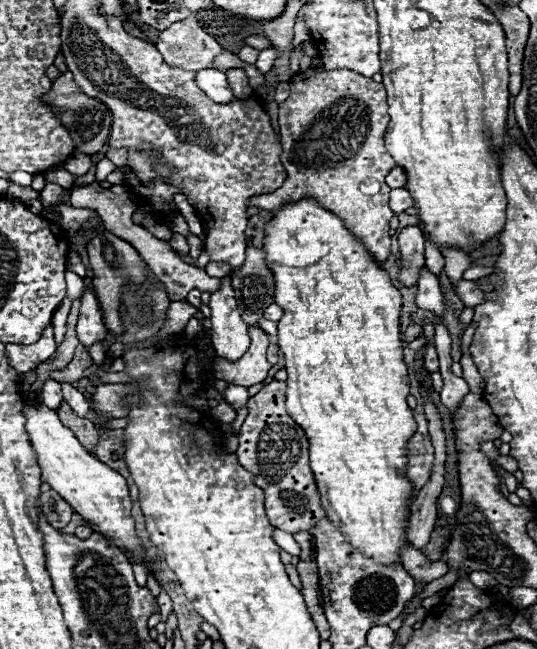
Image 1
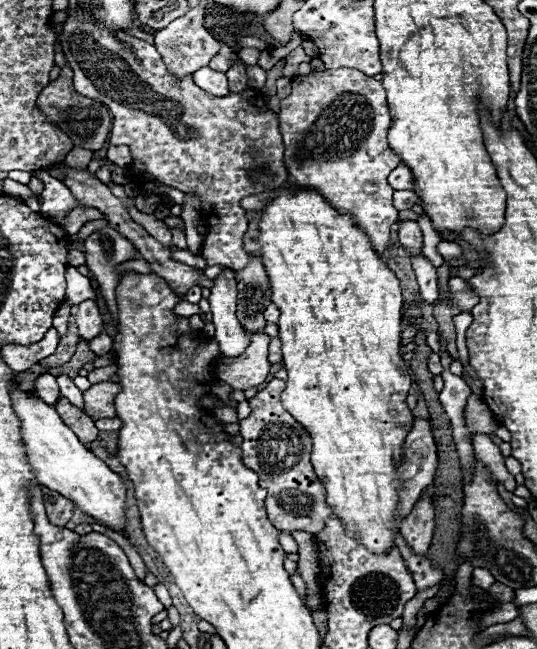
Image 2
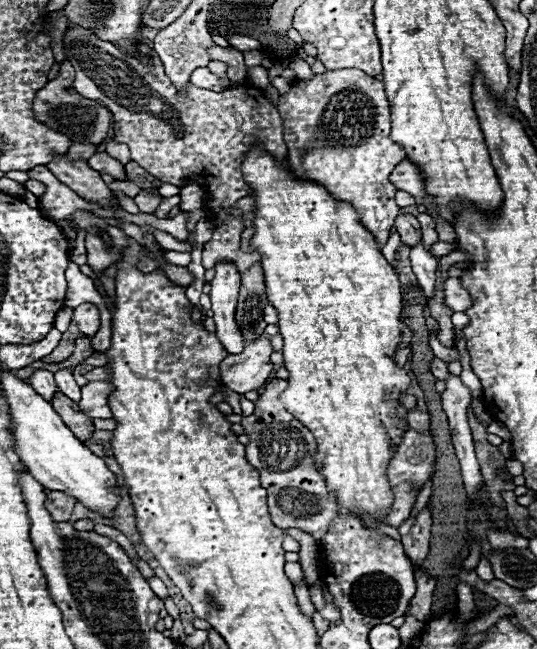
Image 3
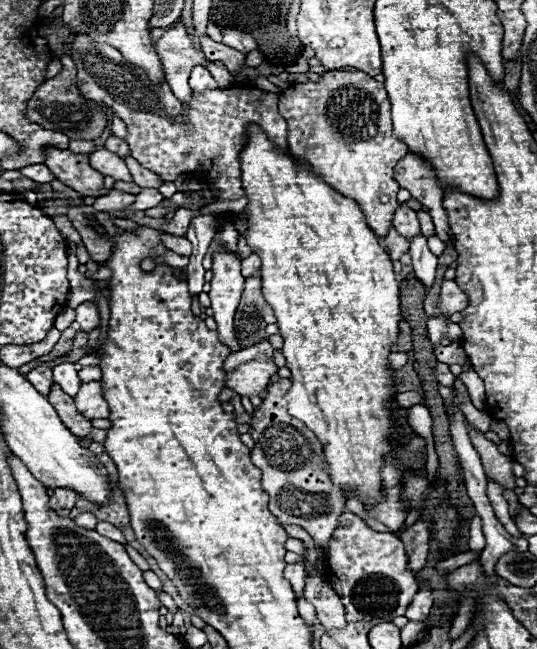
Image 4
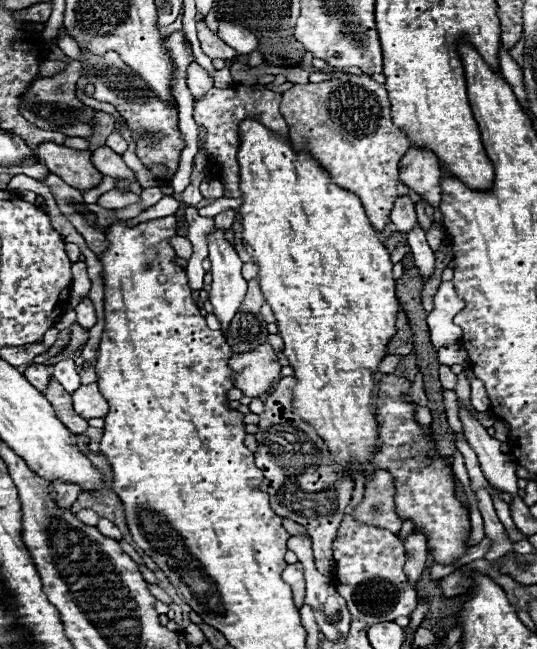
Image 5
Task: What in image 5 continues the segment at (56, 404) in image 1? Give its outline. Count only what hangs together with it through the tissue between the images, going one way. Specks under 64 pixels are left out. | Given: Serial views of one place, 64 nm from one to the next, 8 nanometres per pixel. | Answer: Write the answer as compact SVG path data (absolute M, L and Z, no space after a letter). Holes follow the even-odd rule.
M32 364L32 366L26 368L24 376L30 380L30 384L34 384L34 388L38 388L40 392L44 392L52 374L48 372L48 366L44 366L44 364Z

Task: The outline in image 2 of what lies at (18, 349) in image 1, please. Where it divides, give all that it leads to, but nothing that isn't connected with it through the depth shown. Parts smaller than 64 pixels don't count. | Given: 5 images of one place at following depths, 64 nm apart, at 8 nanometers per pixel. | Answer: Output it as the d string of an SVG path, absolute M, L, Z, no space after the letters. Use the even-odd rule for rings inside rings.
M48 328L46 336L38 344L26 346L18 344L6 344L2 346L2 358L14 372L24 372L30 366L38 364L42 358L56 352L58 346L58 334L54 328Z

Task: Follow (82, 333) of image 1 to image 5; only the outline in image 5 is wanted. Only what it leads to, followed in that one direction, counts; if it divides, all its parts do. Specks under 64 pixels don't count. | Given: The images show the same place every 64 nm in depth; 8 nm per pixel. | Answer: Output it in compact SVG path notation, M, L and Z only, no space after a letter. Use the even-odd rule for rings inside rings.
M84 298L76 308L76 314L78 314L78 324L82 326L82 328L86 328L86 330L90 330L94 324L96 324L96 312L94 312L94 306L92 306L92 302L88 300L88 298Z

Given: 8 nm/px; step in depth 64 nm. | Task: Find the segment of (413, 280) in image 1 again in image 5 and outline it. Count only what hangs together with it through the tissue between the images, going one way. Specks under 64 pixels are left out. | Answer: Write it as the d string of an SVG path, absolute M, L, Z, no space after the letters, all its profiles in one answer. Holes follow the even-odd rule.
M408 196L396 200L396 204L392 208L392 214L390 214L390 220L396 226L396 230L402 232L402 234L408 234L410 230L414 230L418 220L416 220L414 204L412 204L412 200Z

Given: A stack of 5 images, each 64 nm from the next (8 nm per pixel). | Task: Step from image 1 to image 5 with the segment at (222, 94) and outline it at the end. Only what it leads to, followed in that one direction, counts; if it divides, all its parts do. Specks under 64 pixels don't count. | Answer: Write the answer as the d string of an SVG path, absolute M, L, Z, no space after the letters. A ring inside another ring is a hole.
M192 62L188 66L188 88L194 94L194 98L198 100L198 96L202 96L210 88L214 88L214 80L210 78L210 74L202 66L198 66L196 62Z

